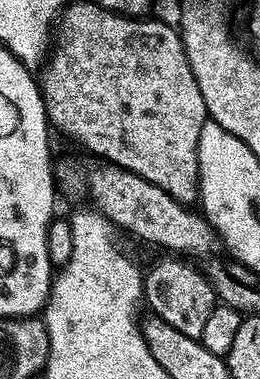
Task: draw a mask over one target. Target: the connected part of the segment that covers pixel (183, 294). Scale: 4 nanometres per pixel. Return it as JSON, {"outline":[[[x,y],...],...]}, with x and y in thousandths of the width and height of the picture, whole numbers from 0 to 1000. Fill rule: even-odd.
{"outline":[[[635,678],[592,699],[577,715],[562,712],[550,726],[550,789],[573,797],[573,821],[608,831],[642,858],[688,868],[738,894],[769,894],[796,836],[842,807],[835,778],[804,739],[788,734],[769,712],[738,704],[738,691],[696,678]],[[719,691],[719,694],[708,694]]]}

